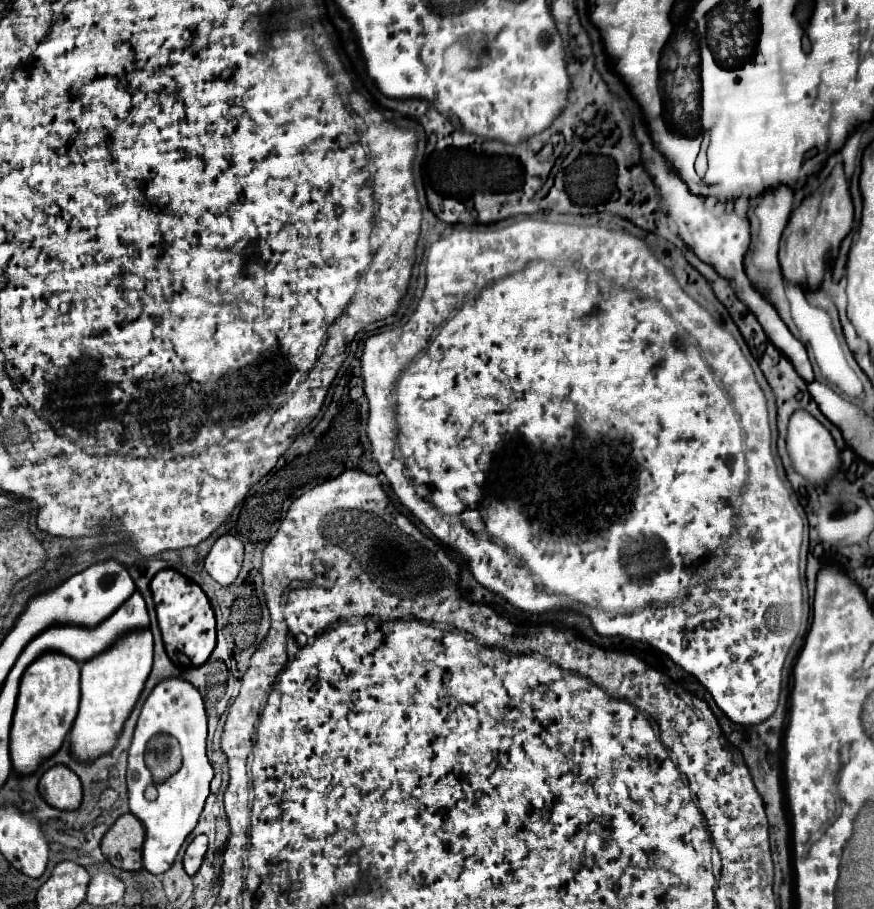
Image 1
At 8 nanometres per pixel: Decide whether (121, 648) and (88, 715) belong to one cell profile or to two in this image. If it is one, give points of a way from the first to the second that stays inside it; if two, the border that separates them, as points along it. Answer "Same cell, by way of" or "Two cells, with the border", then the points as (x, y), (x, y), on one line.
Same cell, by way of (108, 683)

